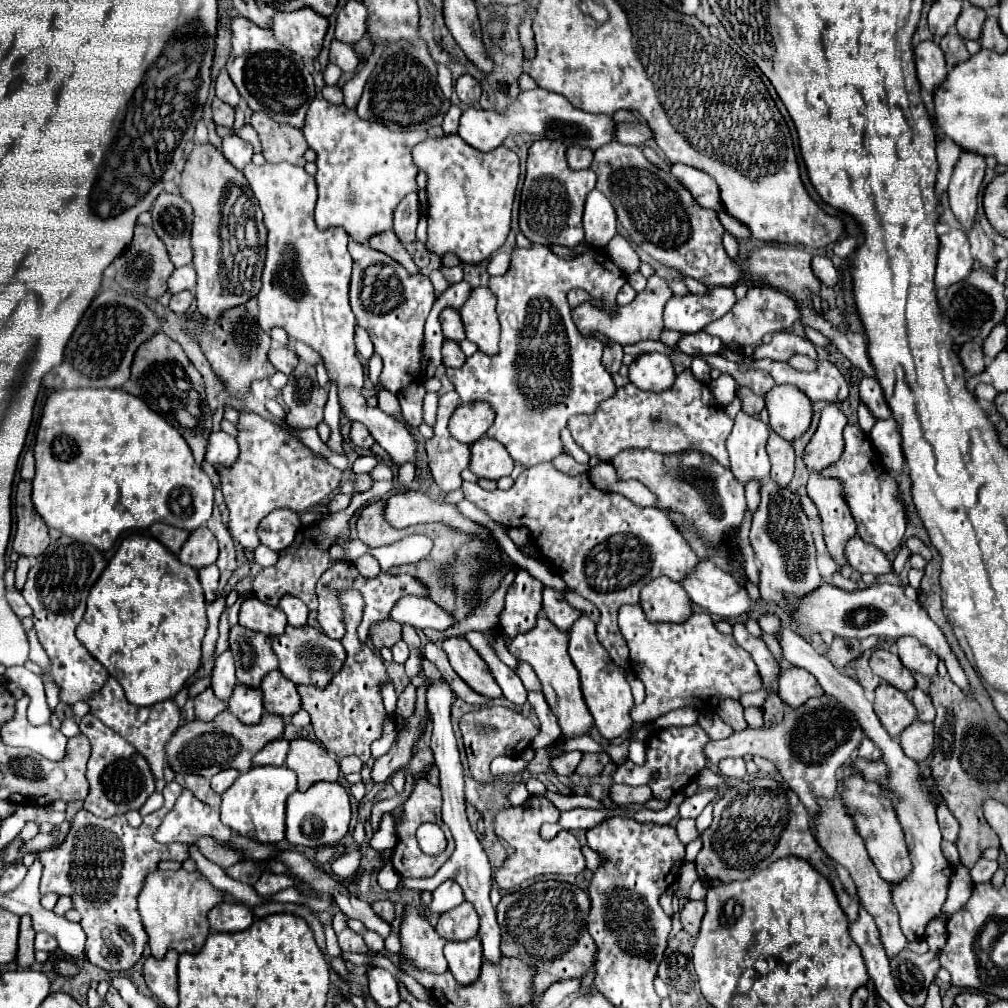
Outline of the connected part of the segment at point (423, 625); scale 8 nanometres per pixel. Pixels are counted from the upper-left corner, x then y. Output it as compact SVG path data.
M405 597L389 615L393 621L405 625L413 625L419 629L439 629L445 631L457 623L453 615L449 615L443 607L437 607L435 601L431 599L421 599L421 597Z

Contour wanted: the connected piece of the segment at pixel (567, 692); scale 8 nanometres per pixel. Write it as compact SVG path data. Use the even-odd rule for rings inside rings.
M541 613L537 619L537 625L531 631L521 633L513 639L513 643L509 645L509 653L515 655L519 661L525 661L533 667L533 671L537 673L537 677L543 683L543 695L545 695L551 711L555 713L563 735L577 737L577 735L589 733L589 729L593 725L593 717L589 715L587 703L583 701L581 687L579 687L579 675L577 675L577 669L573 667L569 653L567 653L567 641L569 641L569 635L565 631L557 629Z

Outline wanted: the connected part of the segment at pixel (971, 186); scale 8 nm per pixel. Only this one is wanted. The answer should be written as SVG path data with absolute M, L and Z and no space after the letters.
M961 151L949 183L949 203L959 223L969 231L977 213L977 193L985 175L985 157L973 151Z

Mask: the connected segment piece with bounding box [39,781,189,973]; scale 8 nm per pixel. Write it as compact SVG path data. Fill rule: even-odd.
M167 783L165 805L159 811L143 817L143 825L139 829L133 829L127 823L125 815L103 819L83 809L73 817L65 841L55 849L41 851L39 855L39 861L43 865L41 893L55 891L73 899L75 909L83 917L81 929L87 935L87 961L105 971L127 971L143 955L143 949L147 945L147 933L137 911L137 895L143 889L145 877L157 869L159 861L171 857L189 857L187 845L161 845L153 839L155 829L161 825L163 817L173 809L181 791L183 787L179 783ZM119 927L125 927L133 935L131 945L119 937Z

